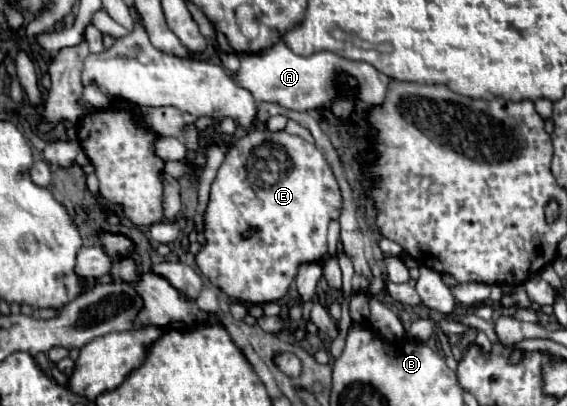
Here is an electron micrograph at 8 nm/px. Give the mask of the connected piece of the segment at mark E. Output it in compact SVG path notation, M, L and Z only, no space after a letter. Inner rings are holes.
M249 131L245 137L241 137L225 155L225 161L223 165L219 167L217 171L217 177L211 185L211 199L209 199L209 205L207 205L207 213L205 213L205 237L207 237L207 245L201 247L201 251L197 253L197 265L201 269L201 273L205 277L209 277L209 281L213 285L217 285L219 289L223 289L231 299L235 301L241 301L241 303L251 303L251 305L261 305L261 303L269 303L269 301L277 301L281 299L291 281L295 279L299 267L303 263L317 263L321 259L327 257L327 227L333 219L339 219L341 215L341 209L343 209L343 197L341 197L341 189L339 189L339 183L333 175L333 169L331 165L327 163L325 155L321 149L315 147L315 143L307 143L305 139L297 137L297 135L289 135L287 131ZM249 227L259 227L259 231L251 237L251 239L243 239L243 231L249 229Z

